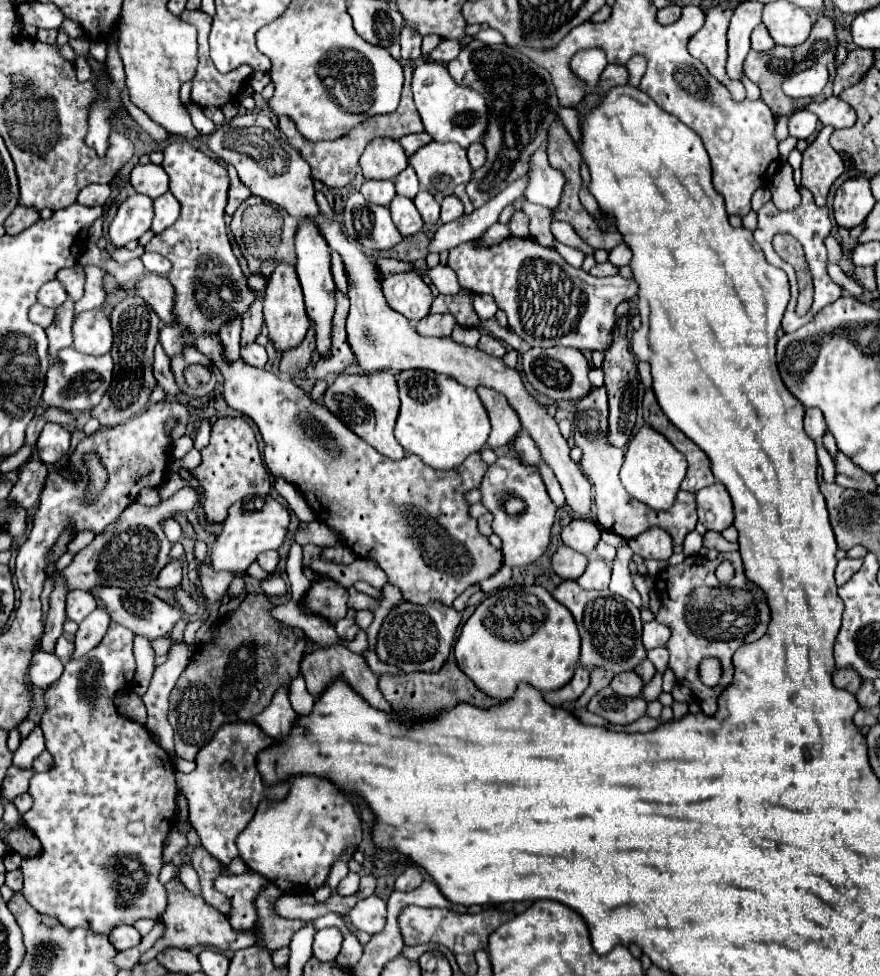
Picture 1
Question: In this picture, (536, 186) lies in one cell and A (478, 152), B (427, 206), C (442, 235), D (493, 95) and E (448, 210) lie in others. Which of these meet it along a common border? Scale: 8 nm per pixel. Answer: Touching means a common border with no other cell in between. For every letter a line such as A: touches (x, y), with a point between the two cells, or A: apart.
A: apart
B: apart
C: touches (525, 187)
D: touches (529, 158)
E: apart

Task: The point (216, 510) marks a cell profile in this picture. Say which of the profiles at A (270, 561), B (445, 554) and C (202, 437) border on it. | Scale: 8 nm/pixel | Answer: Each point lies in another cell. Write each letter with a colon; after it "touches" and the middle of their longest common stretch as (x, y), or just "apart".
A: apart
B: touches (266, 465)
C: touches (209, 436)

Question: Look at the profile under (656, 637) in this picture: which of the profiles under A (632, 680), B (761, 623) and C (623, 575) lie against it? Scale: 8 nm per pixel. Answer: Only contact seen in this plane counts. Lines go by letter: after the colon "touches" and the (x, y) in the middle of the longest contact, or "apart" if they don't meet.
A: apart
B: touches (668, 627)
C: apart

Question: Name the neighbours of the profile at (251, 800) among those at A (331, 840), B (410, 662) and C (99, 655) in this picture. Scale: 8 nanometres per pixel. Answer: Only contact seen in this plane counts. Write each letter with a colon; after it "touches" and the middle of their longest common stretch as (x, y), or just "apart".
A: touches (246, 826)
B: apart
C: touches (174, 773)

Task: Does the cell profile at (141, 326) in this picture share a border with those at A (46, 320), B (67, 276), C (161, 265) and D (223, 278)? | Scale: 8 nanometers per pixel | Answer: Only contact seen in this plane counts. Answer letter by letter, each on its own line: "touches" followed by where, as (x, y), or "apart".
A: apart
B: apart
C: apart
D: touches (159, 333)

